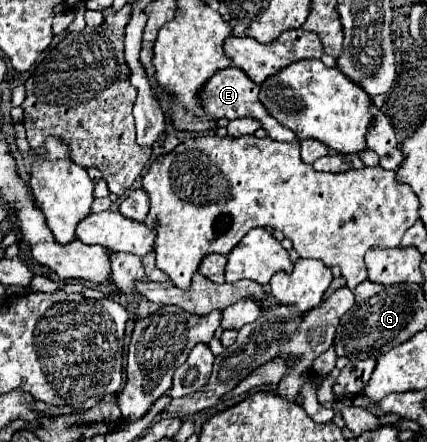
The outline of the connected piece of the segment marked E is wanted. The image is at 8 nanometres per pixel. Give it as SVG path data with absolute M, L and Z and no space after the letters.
M227 67L223 71L215 71L213 77L209 77L205 81L205 85L199 89L197 97L199 97L199 105L201 109L215 119L239 119L239 117L255 117L263 123L263 129L269 131L269 137L275 141L287 141L287 143L299 143L299 139L285 127L281 127L275 119L271 119L271 115L267 115L265 107L259 103L259 87L255 81L251 81L243 71L239 71L237 67Z

